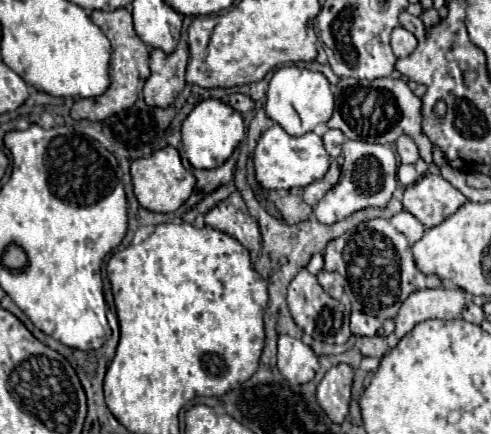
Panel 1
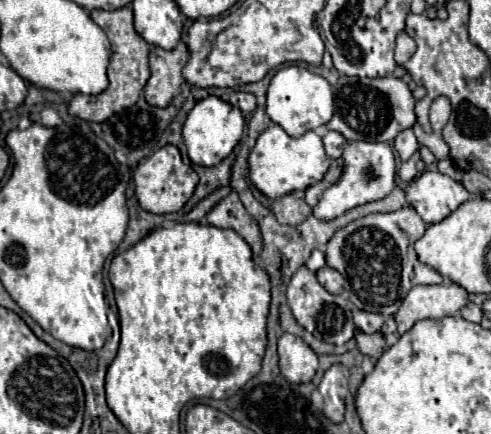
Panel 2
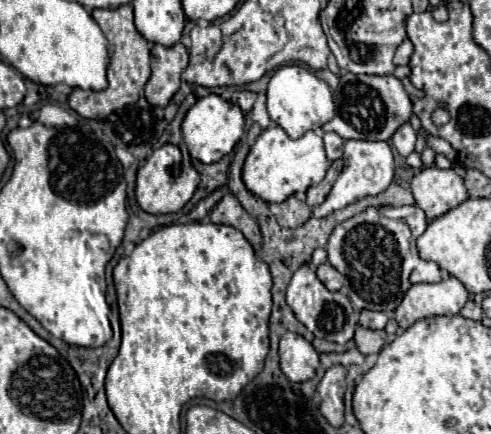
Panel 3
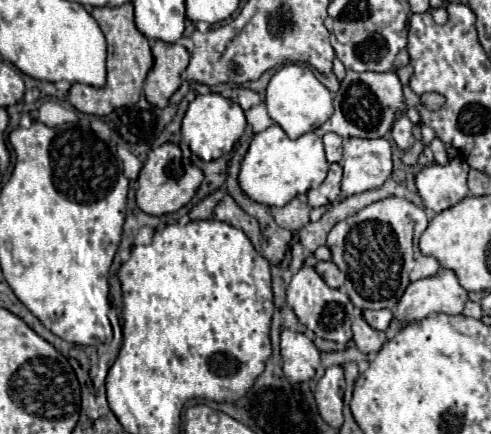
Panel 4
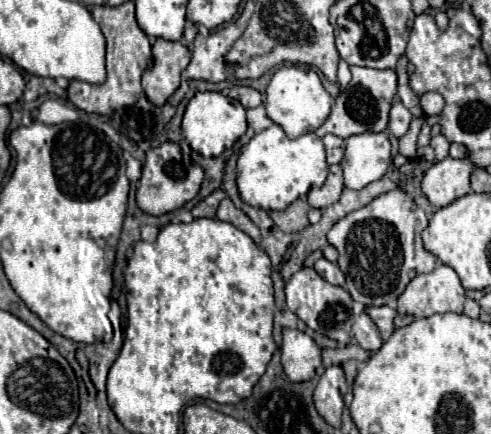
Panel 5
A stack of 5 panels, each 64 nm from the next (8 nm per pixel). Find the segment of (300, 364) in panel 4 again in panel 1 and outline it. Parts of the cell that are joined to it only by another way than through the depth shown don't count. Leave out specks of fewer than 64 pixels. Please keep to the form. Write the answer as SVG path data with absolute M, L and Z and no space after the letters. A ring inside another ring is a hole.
M292 336L278 338L278 372L290 384L306 384L314 378L318 356L302 340Z

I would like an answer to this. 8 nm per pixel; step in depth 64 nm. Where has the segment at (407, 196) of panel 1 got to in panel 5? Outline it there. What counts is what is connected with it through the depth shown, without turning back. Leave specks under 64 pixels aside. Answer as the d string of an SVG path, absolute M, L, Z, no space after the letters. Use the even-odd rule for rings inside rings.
M448 156L446 160L432 164L422 174L420 188L434 208L444 208L452 204L456 198L466 196L470 192L472 170L474 164L468 158L454 160Z

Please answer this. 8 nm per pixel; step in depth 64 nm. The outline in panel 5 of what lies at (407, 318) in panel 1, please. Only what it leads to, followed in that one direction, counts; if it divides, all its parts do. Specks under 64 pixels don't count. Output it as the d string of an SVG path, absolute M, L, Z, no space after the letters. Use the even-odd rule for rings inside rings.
M438 264L438 268L430 274L416 276L398 298L398 314L410 314L414 318L428 318L438 312L456 312L460 314L464 308L466 290L460 284L458 274L446 266Z

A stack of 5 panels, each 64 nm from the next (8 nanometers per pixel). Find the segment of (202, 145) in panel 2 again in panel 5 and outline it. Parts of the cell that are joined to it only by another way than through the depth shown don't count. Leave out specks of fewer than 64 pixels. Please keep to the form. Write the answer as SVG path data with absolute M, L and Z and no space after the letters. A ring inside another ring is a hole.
M198 92L186 106L181 123L182 136L190 144L190 148L204 158L220 156L226 148L246 132L246 108L220 92Z

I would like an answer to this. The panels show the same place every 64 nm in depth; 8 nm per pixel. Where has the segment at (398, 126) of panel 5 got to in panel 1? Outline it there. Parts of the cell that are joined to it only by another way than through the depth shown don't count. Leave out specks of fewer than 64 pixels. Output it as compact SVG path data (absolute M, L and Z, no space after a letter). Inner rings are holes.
M400 136L400 138L398 138L396 150L398 150L398 156L400 156L400 162L402 162L402 164L416 164L416 160L420 158L414 140L408 138L408 136Z

